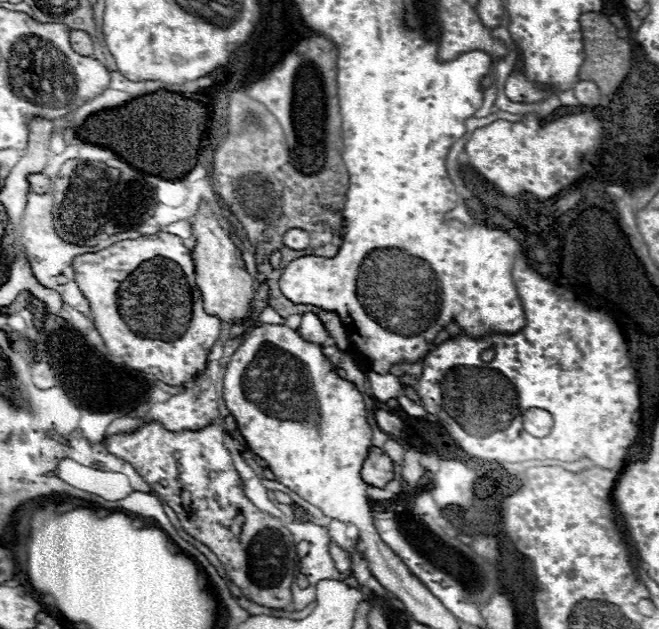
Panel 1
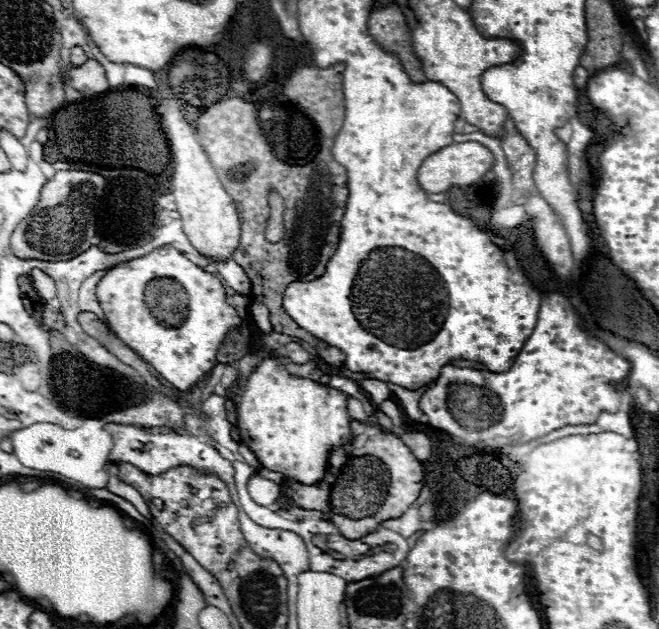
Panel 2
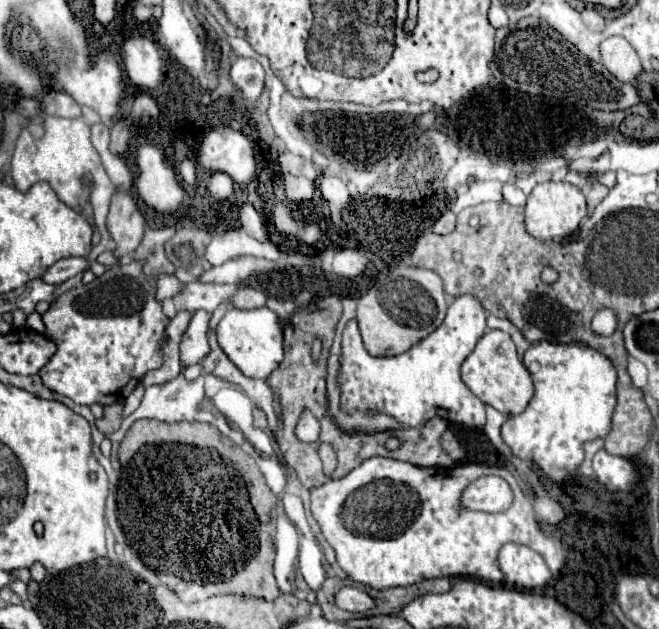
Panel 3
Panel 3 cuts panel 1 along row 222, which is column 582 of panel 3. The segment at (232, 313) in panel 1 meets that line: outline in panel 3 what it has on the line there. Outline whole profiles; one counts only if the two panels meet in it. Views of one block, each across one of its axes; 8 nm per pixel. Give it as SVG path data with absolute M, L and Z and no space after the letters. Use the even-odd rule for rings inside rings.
M544 182L538 184L526 202L526 230L540 240L564 238L578 230L580 220L586 216L586 196L580 188L568 182Z

